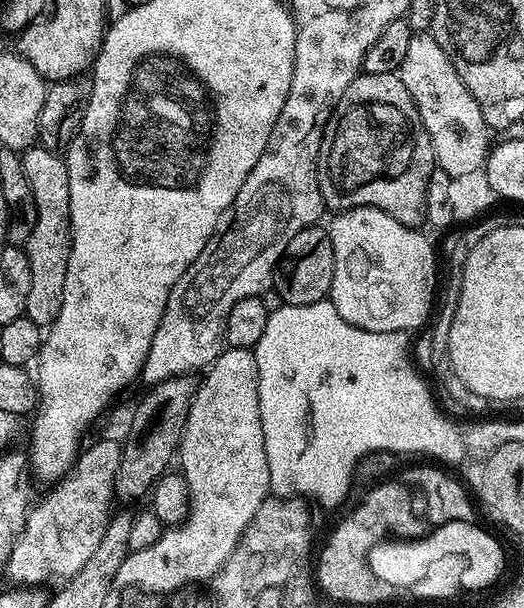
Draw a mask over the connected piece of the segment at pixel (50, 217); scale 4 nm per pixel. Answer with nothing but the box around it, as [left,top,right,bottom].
[22,144,70,327]

